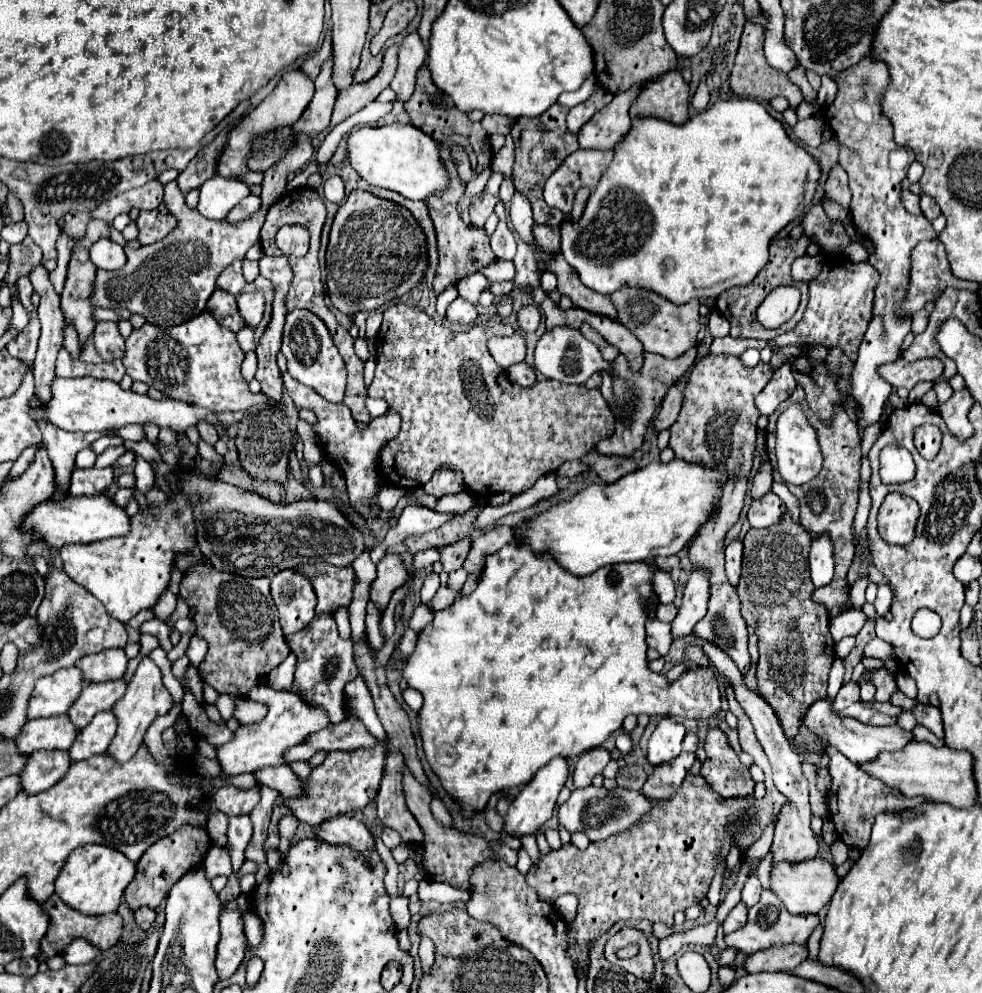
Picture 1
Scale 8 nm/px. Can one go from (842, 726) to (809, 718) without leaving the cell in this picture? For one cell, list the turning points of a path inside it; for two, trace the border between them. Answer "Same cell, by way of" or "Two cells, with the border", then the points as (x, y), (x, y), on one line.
Same cell, by way of (826, 716)

